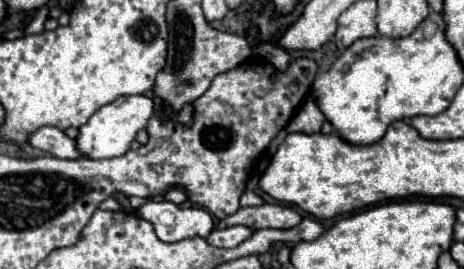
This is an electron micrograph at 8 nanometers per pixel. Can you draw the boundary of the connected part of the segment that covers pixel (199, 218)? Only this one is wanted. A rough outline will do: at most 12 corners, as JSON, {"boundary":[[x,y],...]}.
{"boundary":[[147,201],[137,213],[165,243],[207,237],[213,217],[203,207]]}

